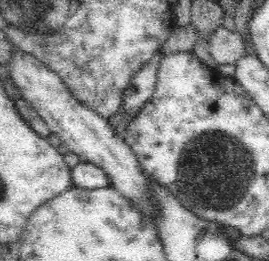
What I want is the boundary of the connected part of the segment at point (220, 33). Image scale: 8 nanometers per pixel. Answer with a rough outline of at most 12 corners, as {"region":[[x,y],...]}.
{"region":[[221,25],[210,35],[208,51],[218,65],[244,56],[244,39]]}

